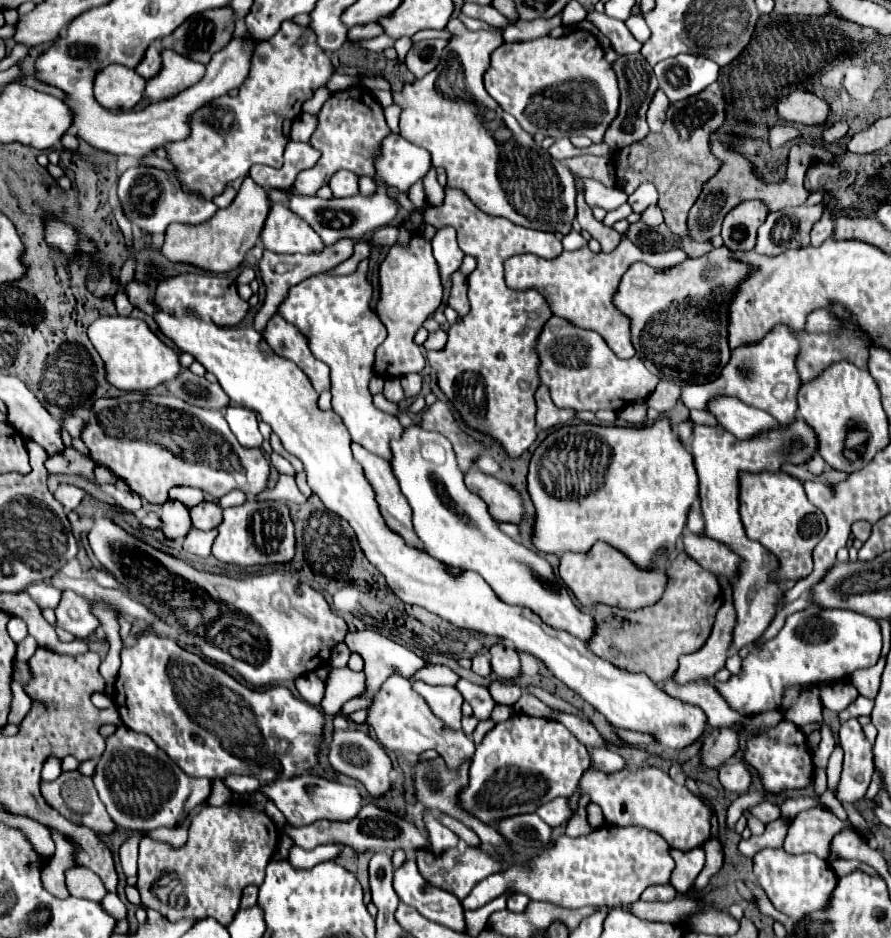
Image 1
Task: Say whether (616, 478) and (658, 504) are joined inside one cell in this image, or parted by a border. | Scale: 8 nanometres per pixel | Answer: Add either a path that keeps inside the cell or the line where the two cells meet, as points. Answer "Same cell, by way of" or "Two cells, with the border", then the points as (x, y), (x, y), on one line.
Same cell, by way of (640, 498)

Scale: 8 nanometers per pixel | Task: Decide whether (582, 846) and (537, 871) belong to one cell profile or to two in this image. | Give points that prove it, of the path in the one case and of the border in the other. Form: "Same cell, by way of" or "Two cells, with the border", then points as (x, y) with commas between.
Same cell, by way of (586, 847)

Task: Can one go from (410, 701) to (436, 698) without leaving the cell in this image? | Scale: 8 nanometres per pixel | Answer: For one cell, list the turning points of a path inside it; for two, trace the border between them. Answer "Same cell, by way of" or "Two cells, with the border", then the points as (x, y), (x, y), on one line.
Two cells, with the border (413, 680), (413, 689), (420, 696), (423, 696), (433, 715), (443, 721), (446, 728), (454, 729), (455, 731), (462, 730)

